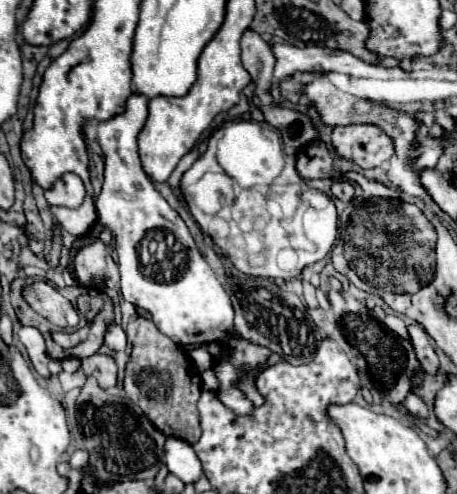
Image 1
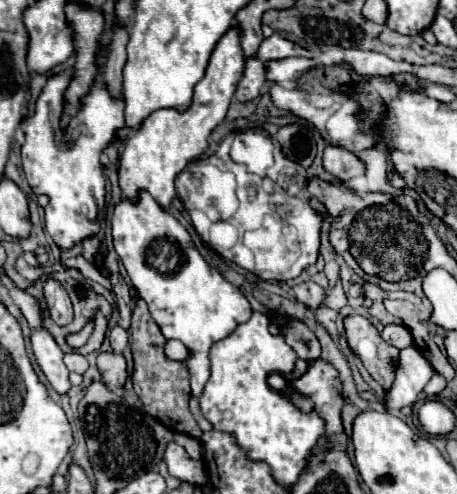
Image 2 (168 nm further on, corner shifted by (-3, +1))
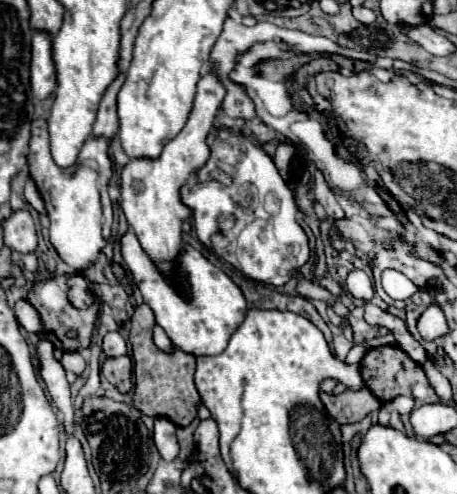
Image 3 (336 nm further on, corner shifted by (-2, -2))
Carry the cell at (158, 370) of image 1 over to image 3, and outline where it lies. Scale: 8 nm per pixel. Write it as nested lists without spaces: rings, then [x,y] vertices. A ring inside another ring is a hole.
[[[145,303],[139,305],[131,317],[131,333],[129,333],[129,341],[133,345],[133,361],[135,361],[133,403],[141,413],[149,417],[165,417],[173,421],[177,427],[187,427],[197,415],[195,403],[199,399],[199,393],[193,383],[195,357],[183,351],[175,351],[173,355],[161,353],[153,345],[153,325],[155,325],[153,311]]]

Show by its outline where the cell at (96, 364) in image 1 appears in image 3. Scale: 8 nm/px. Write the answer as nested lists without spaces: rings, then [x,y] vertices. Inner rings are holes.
[[[127,355],[105,359],[103,365],[101,365],[101,373],[121,393],[129,393],[131,391],[131,359]]]

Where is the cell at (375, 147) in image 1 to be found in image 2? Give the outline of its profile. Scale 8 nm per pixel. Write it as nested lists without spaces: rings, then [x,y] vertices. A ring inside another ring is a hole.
[[[326,146],[322,154],[322,164],[324,170],[336,176],[342,184],[346,184],[356,174],[364,174],[364,164],[352,152],[336,146]]]

